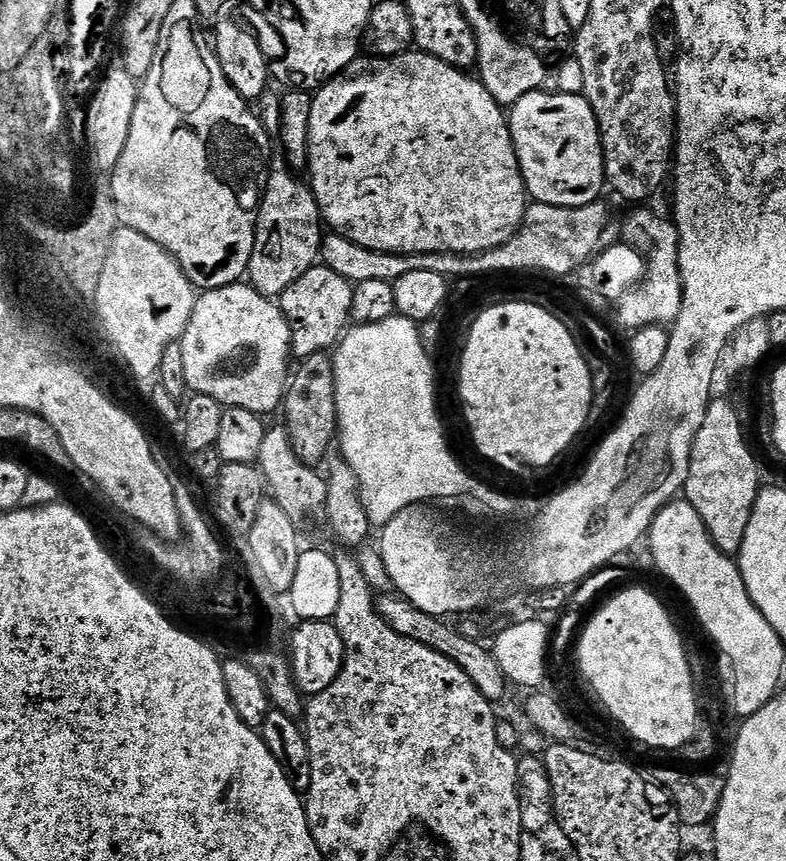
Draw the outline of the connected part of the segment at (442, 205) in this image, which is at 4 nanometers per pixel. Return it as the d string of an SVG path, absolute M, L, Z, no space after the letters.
M409 50L387 58L357 59L338 76L333 76L313 95L314 110L310 110L310 150L307 175L312 175L310 187L316 195L323 223L334 230L335 235L350 238L358 246L366 246L379 252L463 252L479 254L489 252L506 243L524 221L524 213L530 203L524 187L524 176L512 145L512 132L508 129L508 116L501 104L485 90L475 75L451 68L446 62L427 52Z

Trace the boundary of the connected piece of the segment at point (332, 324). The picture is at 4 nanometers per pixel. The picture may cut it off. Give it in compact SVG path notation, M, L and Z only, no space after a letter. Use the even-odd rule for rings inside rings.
M313 266L309 272L302 274L294 286L290 286L278 298L284 317L292 327L292 354L296 358L305 358L314 355L315 352L323 352L331 349L344 335L350 324L352 315L352 290L353 285L346 278L334 274L334 270L323 266Z

